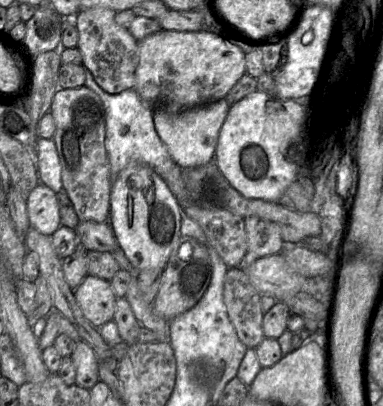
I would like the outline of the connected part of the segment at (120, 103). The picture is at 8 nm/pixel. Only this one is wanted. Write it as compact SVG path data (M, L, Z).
M84 67L84 70L86 75L84 86L99 96L105 110L105 147L111 170L111 186L119 172L130 163L148 165L163 180L167 180L167 174L175 162L155 130L154 107L144 103L135 89L124 90L118 94L107 93L95 82L91 71L86 67Z

